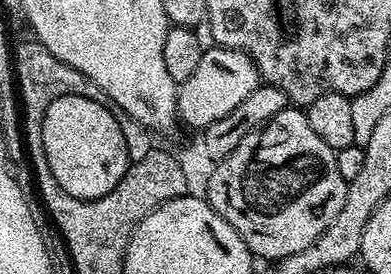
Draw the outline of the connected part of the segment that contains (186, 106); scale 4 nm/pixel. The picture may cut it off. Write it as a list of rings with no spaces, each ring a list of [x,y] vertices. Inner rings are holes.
[[[216,44],[202,49],[199,56],[199,64],[187,80],[180,83],[177,91],[177,112],[182,123],[186,122],[189,126],[194,126],[200,132],[209,126],[219,116],[227,116],[235,104],[247,100],[251,92],[259,85],[259,75],[257,66],[241,50],[232,50],[226,46]]]

